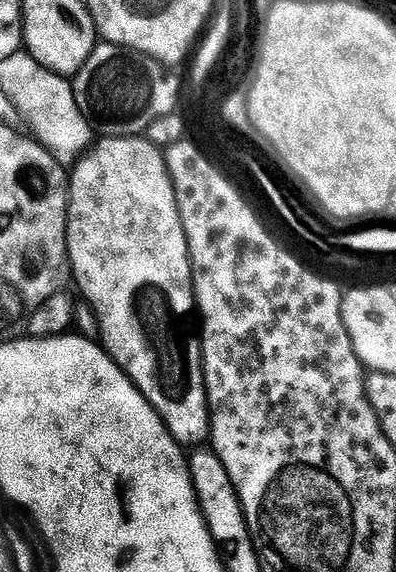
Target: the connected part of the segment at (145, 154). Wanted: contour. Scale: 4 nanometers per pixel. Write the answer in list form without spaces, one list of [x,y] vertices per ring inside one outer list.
[[[130,136],[104,138],[71,169],[68,263],[74,284],[76,280],[80,287],[79,295],[84,295],[83,299],[97,316],[104,351],[152,403],[152,409],[163,418],[168,433],[180,445],[203,445],[200,443],[210,436],[210,421],[204,385],[204,350],[192,290],[192,263],[168,162],[155,144],[146,138]]]

